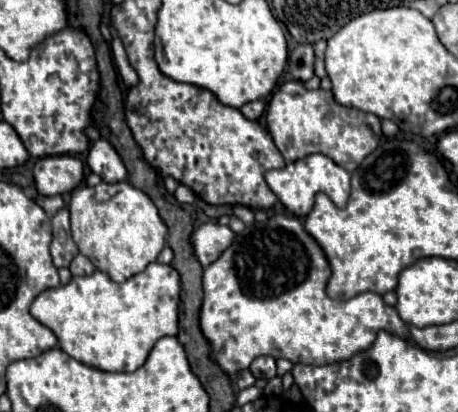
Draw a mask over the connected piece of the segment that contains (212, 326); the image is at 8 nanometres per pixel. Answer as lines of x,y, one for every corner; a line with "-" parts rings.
285,214
271,216
265,224
251,224
235,236
233,244
203,270
203,304
199,312
201,332
211,344
211,358
235,382
239,370
247,370
257,356
287,358
293,364
331,364
347,360
355,352
367,350
379,330
387,330
401,338
407,336
407,326
397,310
387,306
375,292
365,292
349,300
331,300
325,294
331,268
317,242
303,230
303,224

